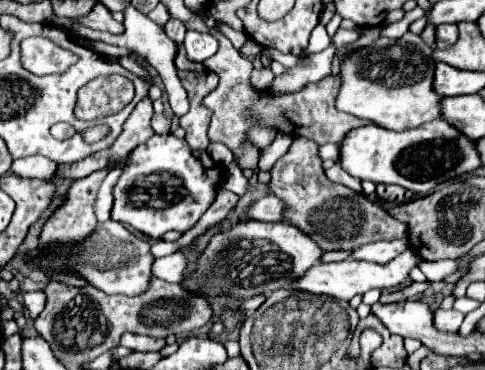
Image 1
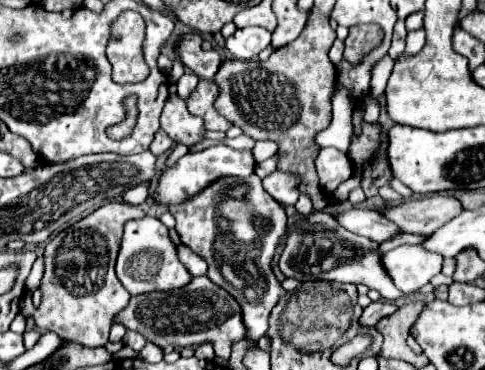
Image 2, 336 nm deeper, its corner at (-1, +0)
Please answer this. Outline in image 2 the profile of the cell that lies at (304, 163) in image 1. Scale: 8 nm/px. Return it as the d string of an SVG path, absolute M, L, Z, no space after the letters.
M431 194L427 198L405 200L397 206L377 210L381 216L387 216L401 232L429 236L453 216L461 212L461 204L449 194Z

